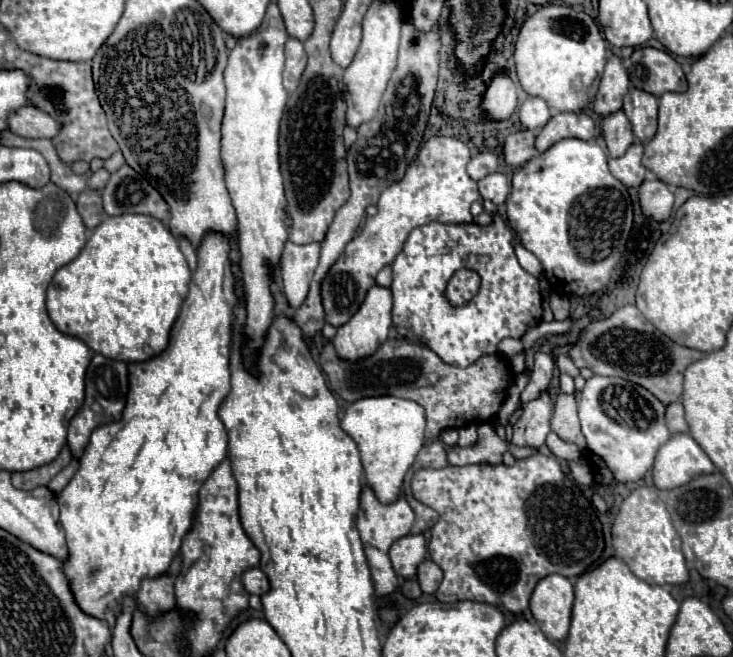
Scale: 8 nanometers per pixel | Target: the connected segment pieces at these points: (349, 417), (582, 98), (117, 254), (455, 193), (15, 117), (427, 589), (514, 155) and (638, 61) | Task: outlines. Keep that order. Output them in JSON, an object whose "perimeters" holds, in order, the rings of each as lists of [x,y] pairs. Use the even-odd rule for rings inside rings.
{"perimeters":[[[[372,396],[352,402],[342,418],[342,430],[356,442],[366,472],[366,484],[372,486],[380,502],[392,502],[400,494],[402,478],[412,466],[420,446],[424,444],[426,414],[424,408],[406,398]]],[[[542,6],[528,16],[520,28],[514,44],[514,62],[526,94],[546,100],[548,106],[558,112],[580,112],[588,106],[594,94],[592,86],[598,86],[604,72],[606,42],[596,22],[586,12],[574,10],[572,6]],[[576,78],[584,82],[582,92],[572,88]]],[[[144,214],[110,216],[110,218],[106,218],[98,228],[92,230],[92,234],[90,234],[86,246],[82,248],[82,252],[80,252],[70,264],[62,266],[62,268],[54,274],[54,278],[52,278],[50,286],[48,286],[46,306],[48,306],[48,314],[50,314],[52,322],[54,322],[54,326],[56,326],[60,332],[84,340],[94,352],[104,354],[104,356],[108,356],[108,358],[120,358],[122,362],[142,362],[142,360],[148,360],[148,358],[160,354],[160,352],[166,348],[168,338],[170,338],[170,328],[172,328],[174,320],[176,320],[178,314],[180,314],[180,306],[182,306],[184,298],[188,296],[190,276],[192,276],[192,272],[190,272],[190,268],[188,268],[188,264],[186,264],[186,258],[182,256],[182,252],[180,252],[180,248],[178,248],[176,236],[172,236],[172,232],[170,232],[160,220],[156,220],[156,218],[152,218],[152,216],[144,216]]],[[[432,136],[418,152],[416,160],[408,166],[402,180],[390,184],[376,204],[378,214],[368,216],[362,232],[348,242],[344,254],[330,268],[322,282],[322,302],[326,312],[326,322],[332,326],[346,324],[360,308],[366,292],[374,286],[376,274],[394,262],[402,252],[408,234],[428,222],[442,224],[470,224],[470,206],[480,198],[476,182],[466,174],[466,164],[470,160],[470,150],[466,142],[458,138]]],[[[24,106],[12,112],[8,118],[8,126],[14,134],[24,138],[54,138],[62,128],[58,120],[36,106]]],[[[426,558],[424,562],[420,562],[418,566],[418,574],[416,574],[418,582],[420,582],[420,588],[424,594],[434,594],[440,586],[440,578],[442,578],[442,570],[430,560]]],[[[520,130],[520,132],[510,134],[504,142],[506,164],[522,166],[524,162],[528,162],[536,154],[534,140],[536,140],[536,132],[532,132],[532,130]]],[[[636,48],[630,62],[630,82],[644,92],[662,96],[664,92],[684,92],[688,88],[680,64],[664,50]]]]}

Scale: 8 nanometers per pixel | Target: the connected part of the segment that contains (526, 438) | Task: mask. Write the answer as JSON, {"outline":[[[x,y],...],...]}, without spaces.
{"outline":[[[544,390],[536,400],[530,400],[524,406],[522,416],[512,426],[514,428],[512,444],[540,448],[550,432],[550,418],[552,418],[552,400],[548,390]]]}

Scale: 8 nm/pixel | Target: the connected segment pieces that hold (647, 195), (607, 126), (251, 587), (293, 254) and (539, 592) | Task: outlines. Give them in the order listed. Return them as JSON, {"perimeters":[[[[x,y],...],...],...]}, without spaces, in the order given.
{"perimeters":[[[[658,178],[644,180],[638,188],[638,196],[640,196],[640,206],[646,216],[650,216],[658,222],[662,222],[670,216],[674,196],[672,196],[668,184],[664,184],[662,180],[658,180]]],[[[622,110],[604,116],[602,132],[610,156],[624,154],[624,150],[628,150],[628,146],[634,142],[630,122],[628,122],[628,118],[626,118],[626,114]]],[[[260,568],[246,570],[242,574],[242,584],[250,594],[256,594],[256,596],[264,596],[270,590],[270,582],[268,582],[268,578],[264,576],[264,572]]],[[[286,242],[286,248],[282,254],[280,278],[282,278],[282,292],[284,292],[290,308],[294,308],[294,310],[308,296],[308,286],[310,286],[316,266],[318,266],[318,256],[320,256],[318,242],[312,242],[306,246],[296,246],[292,242]]],[[[560,574],[542,578],[530,598],[530,610],[548,640],[564,640],[570,628],[574,586]]]]}

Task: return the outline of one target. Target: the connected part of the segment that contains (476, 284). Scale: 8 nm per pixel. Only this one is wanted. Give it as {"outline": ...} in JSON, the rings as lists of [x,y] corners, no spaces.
{"outline":[[[462,268],[452,274],[448,280],[448,286],[444,290],[444,296],[452,306],[466,306],[480,288],[480,276],[474,270]]]}

